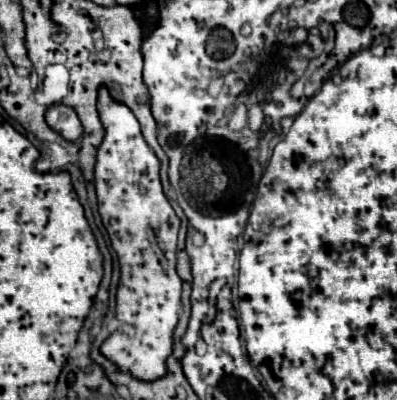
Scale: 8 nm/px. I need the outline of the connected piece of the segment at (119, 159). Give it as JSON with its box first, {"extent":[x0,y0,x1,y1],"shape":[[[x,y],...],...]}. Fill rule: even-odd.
{"extent":[95,90,181,382],"shape":[[[99,90],[97,110],[105,128],[105,138],[97,150],[95,188],[99,200],[99,214],[103,226],[107,228],[111,246],[119,256],[119,266],[121,266],[121,280],[117,288],[117,306],[115,306],[115,316],[121,322],[121,326],[101,344],[101,354],[113,364],[117,364],[121,372],[129,372],[133,378],[141,382],[153,382],[167,374],[165,362],[173,354],[173,330],[177,326],[179,310],[181,310],[181,278],[177,276],[175,270],[177,234],[179,234],[181,220],[171,208],[167,196],[163,194],[161,180],[159,180],[161,162],[143,140],[141,126],[135,114],[125,104],[119,104],[115,98],[111,98],[109,90]]]}

